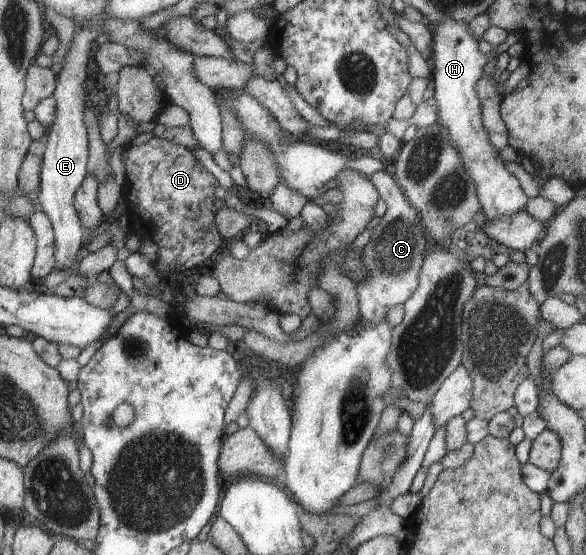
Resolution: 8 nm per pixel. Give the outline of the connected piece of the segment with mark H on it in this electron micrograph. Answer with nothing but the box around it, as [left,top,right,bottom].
[431,18,530,220]

